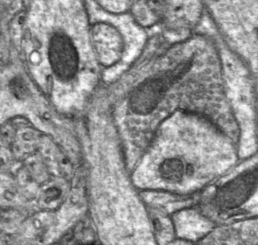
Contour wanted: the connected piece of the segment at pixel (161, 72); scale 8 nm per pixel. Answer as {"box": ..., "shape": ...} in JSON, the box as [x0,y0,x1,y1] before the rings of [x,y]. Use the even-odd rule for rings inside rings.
{"box":[112,35,240,173],"shape":[[[192,35],[184,42],[172,45],[162,56],[149,63],[133,82],[133,89],[112,109],[112,119],[122,145],[125,168],[131,173],[154,138],[160,123],[176,110],[196,113],[208,118],[237,145],[240,127],[226,97],[222,64],[213,41],[204,35]]]}

